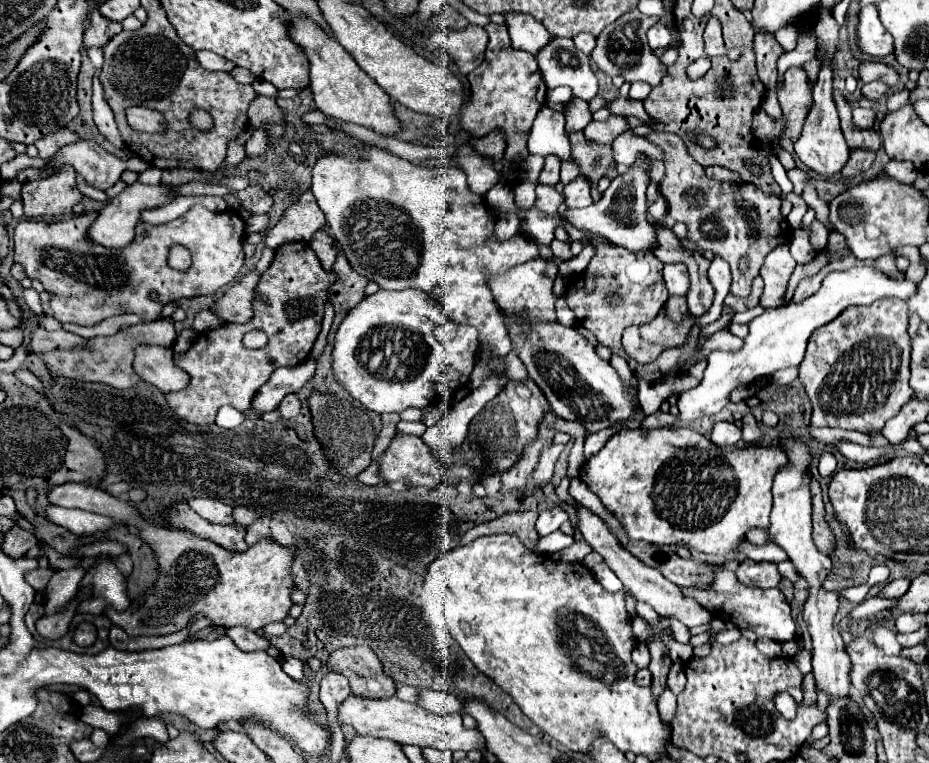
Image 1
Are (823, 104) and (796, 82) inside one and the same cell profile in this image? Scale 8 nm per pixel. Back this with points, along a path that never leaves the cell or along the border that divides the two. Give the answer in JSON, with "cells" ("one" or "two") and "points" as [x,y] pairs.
{"cells":"two","points":[[794,141],[796,141],[800,137],[802,126],[804,125],[806,116],[808,115],[808,112],[810,111],[810,108],[813,104],[811,88]]}

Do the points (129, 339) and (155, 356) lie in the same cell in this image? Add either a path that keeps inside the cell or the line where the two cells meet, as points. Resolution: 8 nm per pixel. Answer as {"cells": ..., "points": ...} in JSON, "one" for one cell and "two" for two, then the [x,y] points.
{"cells":"two","points":[[141,381],[141,376],[136,372],[135,367],[133,367],[136,348],[139,348],[143,345],[156,345],[164,348],[171,347]]}

